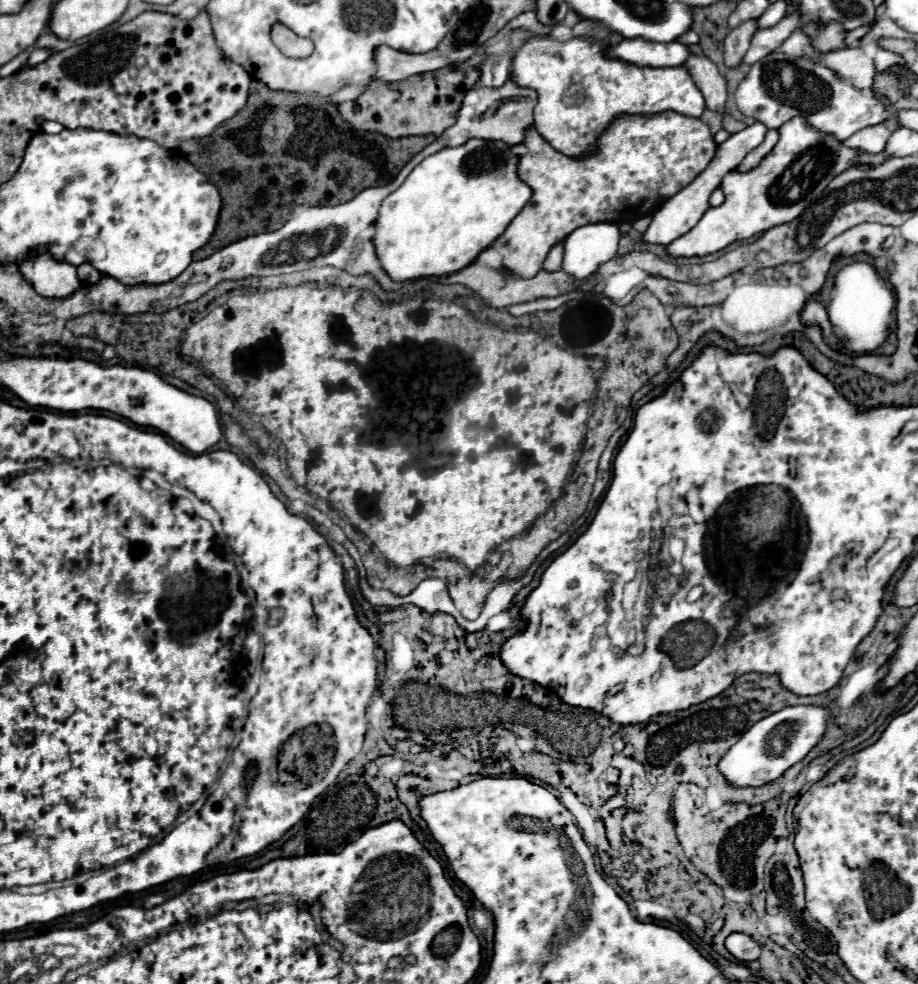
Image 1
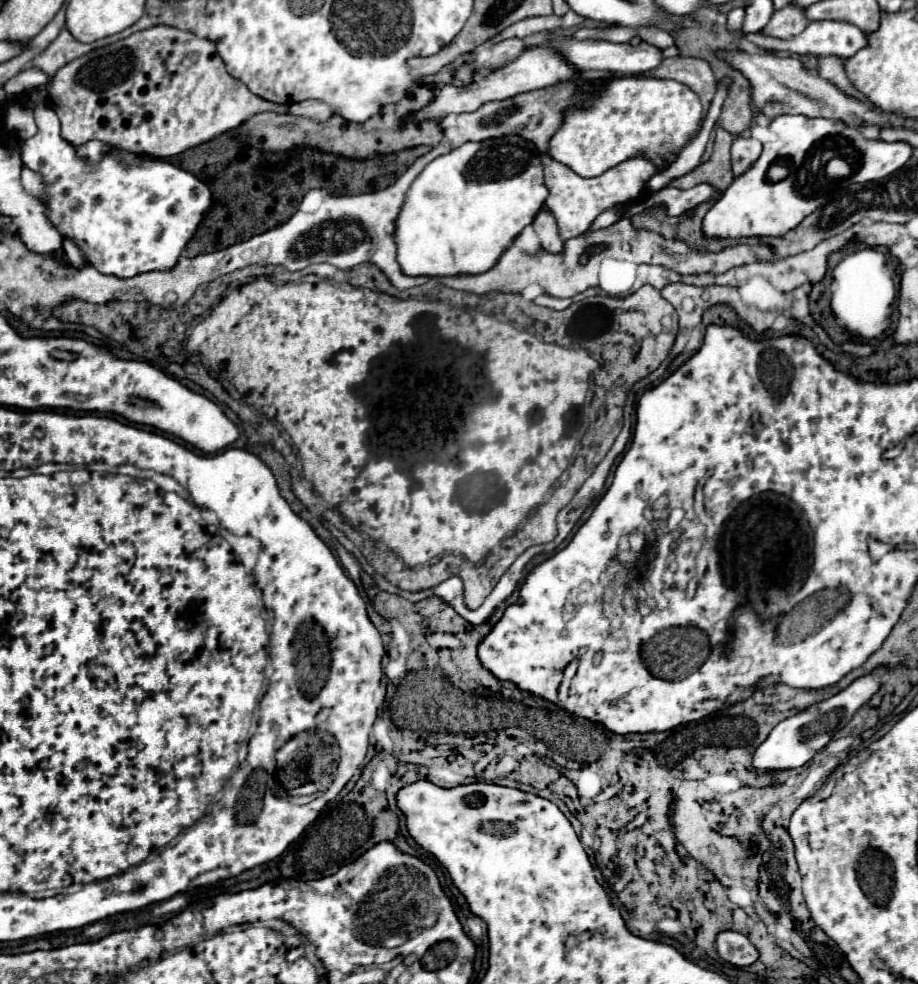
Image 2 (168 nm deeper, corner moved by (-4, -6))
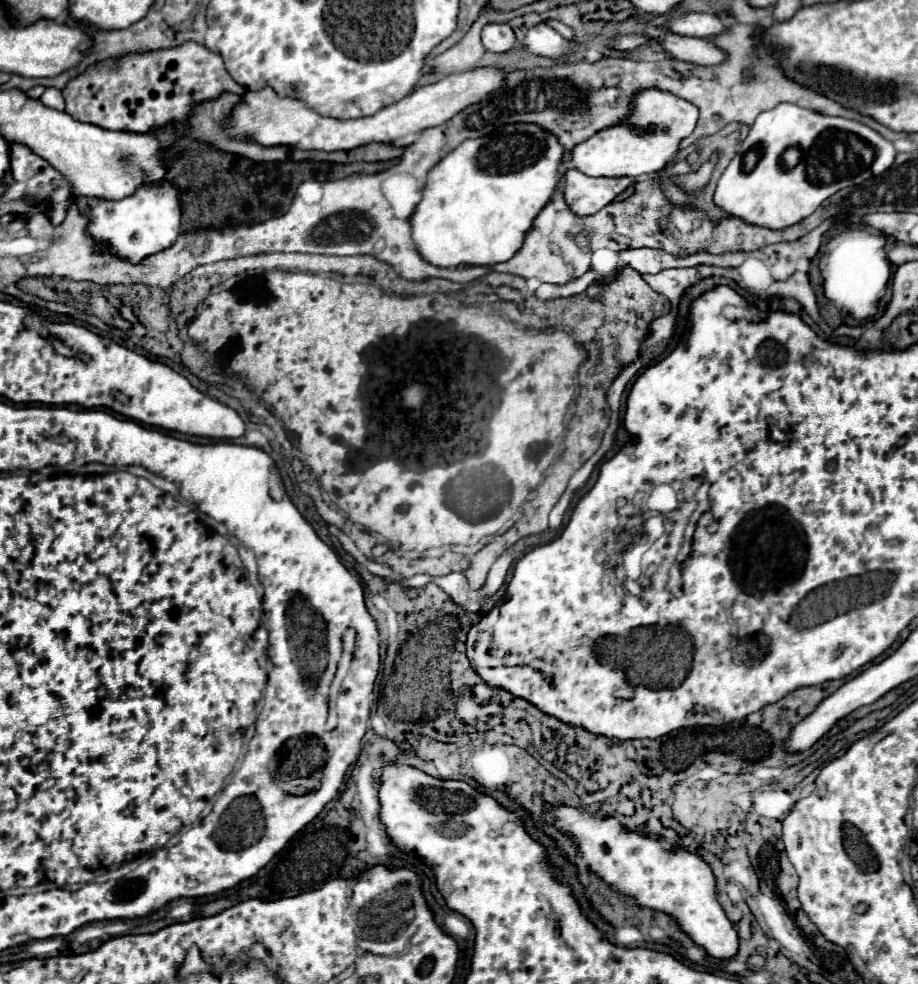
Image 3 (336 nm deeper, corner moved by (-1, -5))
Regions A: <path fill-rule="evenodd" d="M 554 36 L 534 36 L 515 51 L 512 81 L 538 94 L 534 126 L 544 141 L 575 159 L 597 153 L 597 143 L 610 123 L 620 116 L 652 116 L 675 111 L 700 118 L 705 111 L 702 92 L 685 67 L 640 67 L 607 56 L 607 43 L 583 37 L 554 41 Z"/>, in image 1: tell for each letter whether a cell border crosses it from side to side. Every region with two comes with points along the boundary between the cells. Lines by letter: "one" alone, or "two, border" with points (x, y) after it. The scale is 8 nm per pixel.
A: one

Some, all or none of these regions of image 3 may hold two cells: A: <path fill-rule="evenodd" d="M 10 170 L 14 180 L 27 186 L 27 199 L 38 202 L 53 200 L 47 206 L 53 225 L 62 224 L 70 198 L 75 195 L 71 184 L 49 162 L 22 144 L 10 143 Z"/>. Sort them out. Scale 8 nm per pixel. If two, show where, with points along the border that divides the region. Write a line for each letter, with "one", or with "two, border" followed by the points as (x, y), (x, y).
A: one

